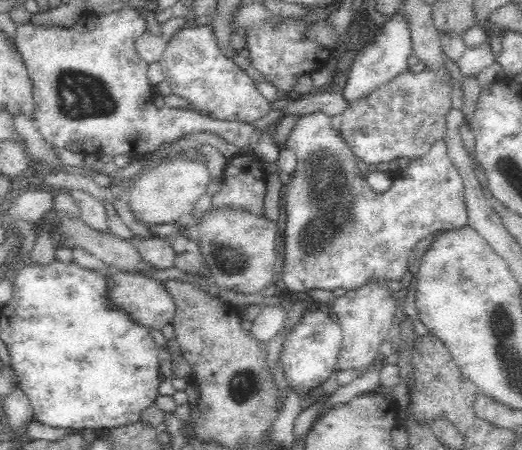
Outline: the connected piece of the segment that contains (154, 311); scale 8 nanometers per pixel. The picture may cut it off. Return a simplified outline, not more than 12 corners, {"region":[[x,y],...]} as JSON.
{"region":[[139,272],[108,275],[107,299],[151,329],[171,323],[162,282]]}

